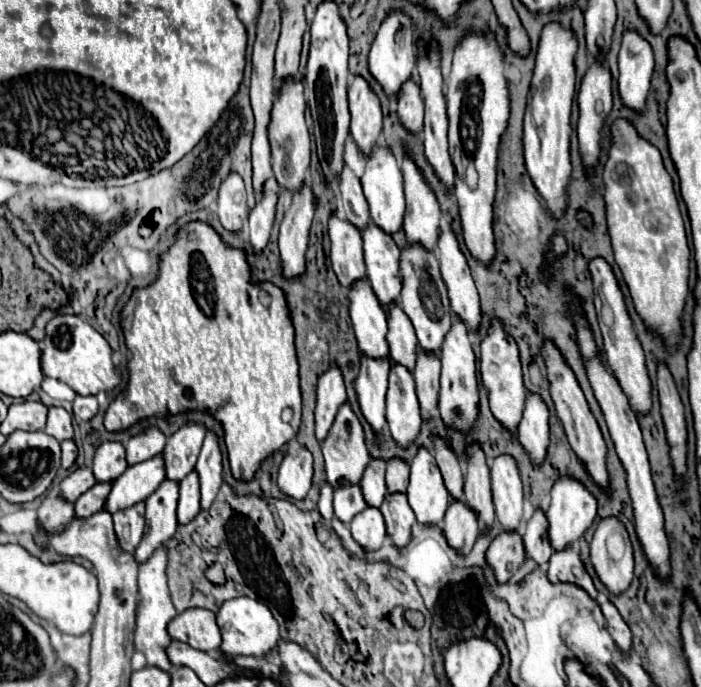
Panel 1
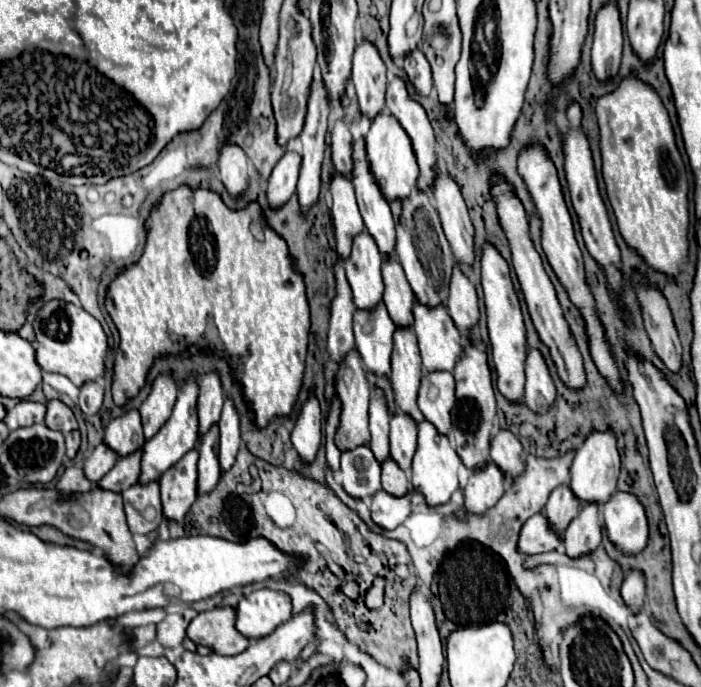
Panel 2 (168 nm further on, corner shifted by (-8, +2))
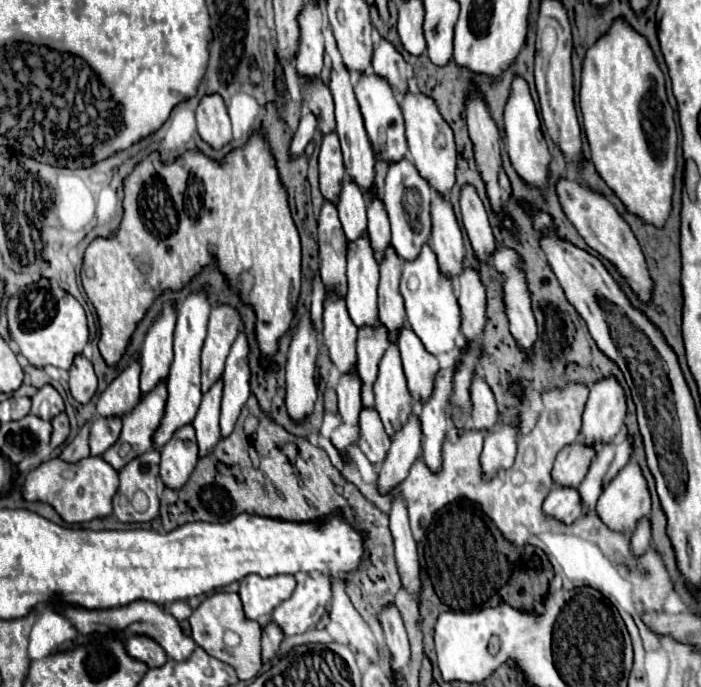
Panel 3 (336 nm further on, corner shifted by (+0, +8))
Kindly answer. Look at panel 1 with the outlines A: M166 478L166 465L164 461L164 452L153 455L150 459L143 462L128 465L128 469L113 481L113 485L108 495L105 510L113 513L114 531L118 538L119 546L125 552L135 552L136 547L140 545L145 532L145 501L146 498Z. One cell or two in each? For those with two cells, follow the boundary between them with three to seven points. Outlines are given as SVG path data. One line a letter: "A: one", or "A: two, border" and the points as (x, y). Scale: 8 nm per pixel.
A: two, border (144, 501), (138, 501), (113, 513)

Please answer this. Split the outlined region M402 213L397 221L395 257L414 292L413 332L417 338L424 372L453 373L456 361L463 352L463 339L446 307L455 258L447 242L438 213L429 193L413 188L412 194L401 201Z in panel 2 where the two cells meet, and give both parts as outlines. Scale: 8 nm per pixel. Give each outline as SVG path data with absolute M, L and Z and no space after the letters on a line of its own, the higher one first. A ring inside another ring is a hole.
M413 188L412 194L401 201L402 213L397 221L397 249L395 257L414 292L415 301L430 308L447 305L455 258L447 242L438 213L429 193Z
M414 301L413 332L417 338L424 372L446 371L453 373L456 361L463 352L463 339L458 328L454 325L445 305L430 308Z

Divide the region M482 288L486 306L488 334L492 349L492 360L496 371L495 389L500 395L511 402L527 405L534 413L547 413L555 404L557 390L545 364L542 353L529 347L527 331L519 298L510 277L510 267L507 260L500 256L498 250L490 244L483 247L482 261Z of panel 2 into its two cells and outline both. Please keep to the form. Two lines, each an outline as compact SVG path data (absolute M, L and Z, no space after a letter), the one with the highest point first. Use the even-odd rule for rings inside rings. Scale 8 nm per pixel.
M490 244L483 247L482 261L482 288L483 299L486 306L486 317L488 334L492 349L492 360L496 371L495 389L500 395L511 402L522 403L525 387L525 361L528 356L529 343L527 342L527 331L519 298L510 277L510 267L507 260L500 256L498 250Z
M529 347L525 361L525 392L521 404L527 405L534 413L547 413L556 401L557 390L546 365L542 353Z

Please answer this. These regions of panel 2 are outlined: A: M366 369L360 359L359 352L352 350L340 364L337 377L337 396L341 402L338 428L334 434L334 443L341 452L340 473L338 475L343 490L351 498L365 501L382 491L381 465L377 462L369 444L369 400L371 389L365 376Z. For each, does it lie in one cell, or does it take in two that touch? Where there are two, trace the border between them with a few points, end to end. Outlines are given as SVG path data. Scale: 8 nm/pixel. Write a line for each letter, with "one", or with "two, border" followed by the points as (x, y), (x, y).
A: two, border (368, 445), (360, 444), (341, 453)

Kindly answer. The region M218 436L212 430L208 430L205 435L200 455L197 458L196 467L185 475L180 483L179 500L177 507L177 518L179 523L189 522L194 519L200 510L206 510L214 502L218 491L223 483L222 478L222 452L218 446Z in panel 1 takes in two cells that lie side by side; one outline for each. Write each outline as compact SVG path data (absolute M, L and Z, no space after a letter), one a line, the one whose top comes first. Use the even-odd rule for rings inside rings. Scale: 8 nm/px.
M208 430L195 467L200 479L202 510L208 509L212 502L214 502L223 483L223 458L220 446L218 445L218 436L212 430Z
M196 469L189 471L180 483L177 518L179 523L189 522L201 510L200 479Z

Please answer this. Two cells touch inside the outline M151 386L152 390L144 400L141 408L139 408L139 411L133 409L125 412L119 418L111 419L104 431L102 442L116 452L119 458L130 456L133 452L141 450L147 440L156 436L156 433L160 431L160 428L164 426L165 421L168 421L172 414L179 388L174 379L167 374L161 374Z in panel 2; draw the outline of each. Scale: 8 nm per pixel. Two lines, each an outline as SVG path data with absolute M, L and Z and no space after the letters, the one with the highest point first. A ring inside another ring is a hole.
M167 374L159 375L151 386L150 394L139 408L146 441L156 436L165 421L169 420L179 388L174 379Z
M133 409L119 418L111 419L104 431L102 442L116 452L119 458L141 450L147 441L139 411Z

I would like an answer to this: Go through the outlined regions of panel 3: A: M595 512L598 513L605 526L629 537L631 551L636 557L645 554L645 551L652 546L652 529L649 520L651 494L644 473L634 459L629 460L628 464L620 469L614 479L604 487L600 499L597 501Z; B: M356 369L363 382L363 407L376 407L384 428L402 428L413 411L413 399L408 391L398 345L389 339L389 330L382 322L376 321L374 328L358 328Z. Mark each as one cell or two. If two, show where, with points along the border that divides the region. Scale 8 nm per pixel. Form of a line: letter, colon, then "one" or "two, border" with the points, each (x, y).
A: two, border (648, 517), (642, 517), (635, 524), (629, 536)
B: two, border (391, 341), (379, 360), (376, 377), (371, 385), (375, 406)

